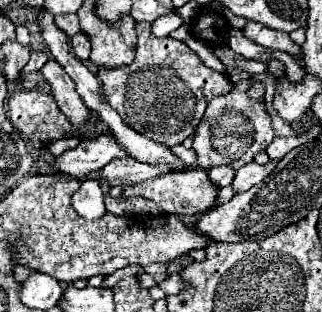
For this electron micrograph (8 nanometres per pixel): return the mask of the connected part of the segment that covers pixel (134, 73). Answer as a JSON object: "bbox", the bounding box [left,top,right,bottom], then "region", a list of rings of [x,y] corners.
{"bbox":[97,22,231,148],"region":[[[139,22],[135,26],[135,62],[115,70],[103,70],[103,66],[99,66],[97,76],[101,80],[107,104],[119,112],[127,126],[153,142],[173,148],[187,136],[195,134],[207,102],[229,94],[231,82],[223,74],[207,68],[185,42],[171,36],[153,36],[149,22]]]}

